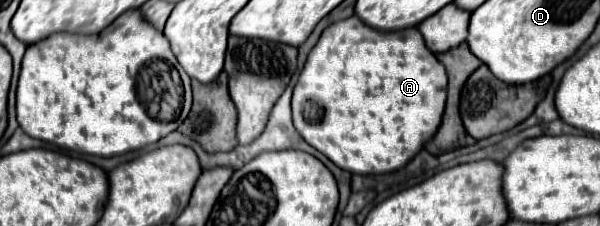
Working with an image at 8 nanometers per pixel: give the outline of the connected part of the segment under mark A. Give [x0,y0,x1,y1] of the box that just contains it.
[291,16,447,174]

